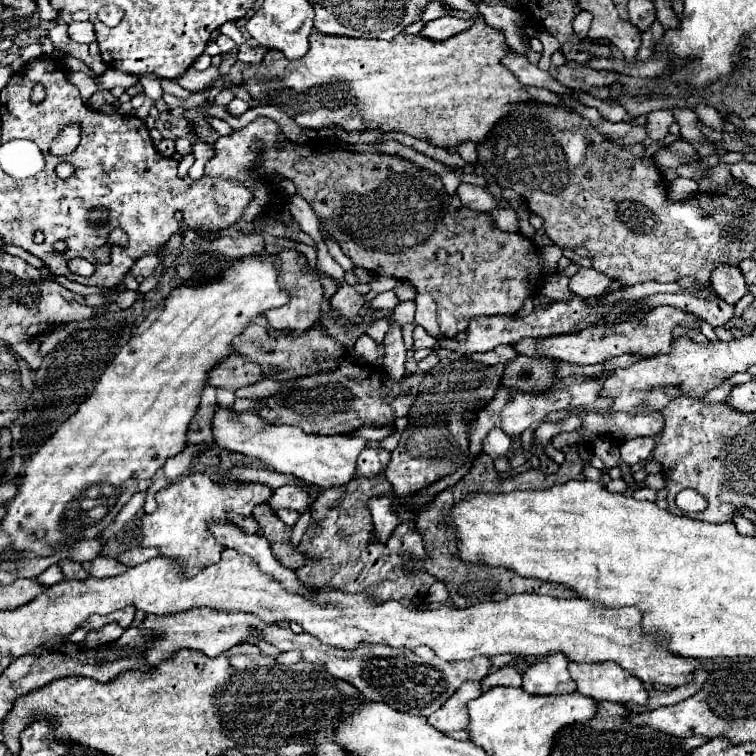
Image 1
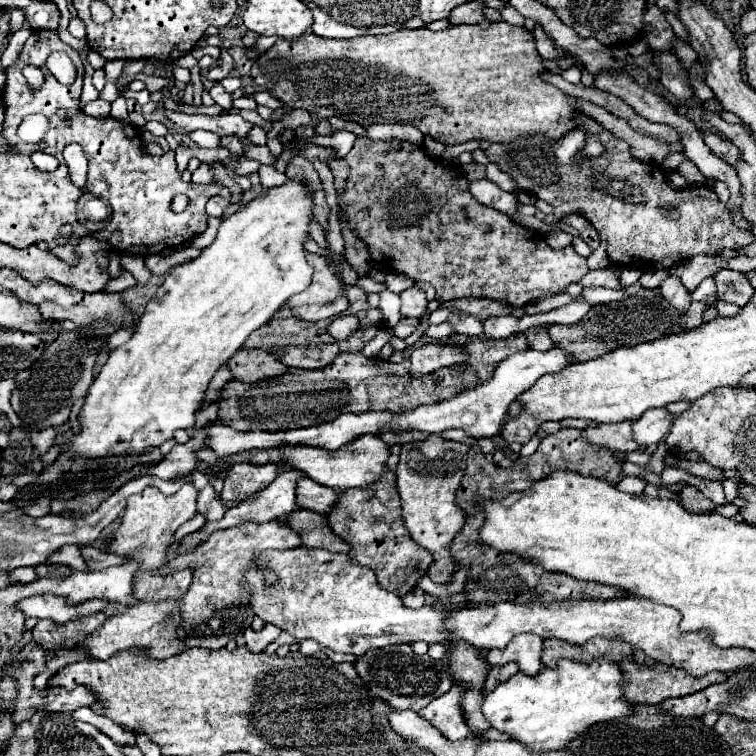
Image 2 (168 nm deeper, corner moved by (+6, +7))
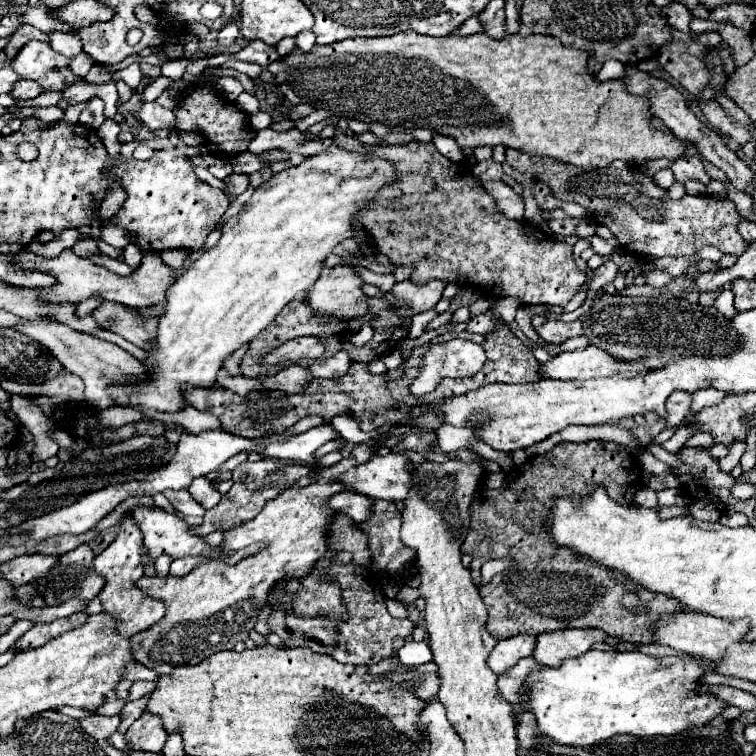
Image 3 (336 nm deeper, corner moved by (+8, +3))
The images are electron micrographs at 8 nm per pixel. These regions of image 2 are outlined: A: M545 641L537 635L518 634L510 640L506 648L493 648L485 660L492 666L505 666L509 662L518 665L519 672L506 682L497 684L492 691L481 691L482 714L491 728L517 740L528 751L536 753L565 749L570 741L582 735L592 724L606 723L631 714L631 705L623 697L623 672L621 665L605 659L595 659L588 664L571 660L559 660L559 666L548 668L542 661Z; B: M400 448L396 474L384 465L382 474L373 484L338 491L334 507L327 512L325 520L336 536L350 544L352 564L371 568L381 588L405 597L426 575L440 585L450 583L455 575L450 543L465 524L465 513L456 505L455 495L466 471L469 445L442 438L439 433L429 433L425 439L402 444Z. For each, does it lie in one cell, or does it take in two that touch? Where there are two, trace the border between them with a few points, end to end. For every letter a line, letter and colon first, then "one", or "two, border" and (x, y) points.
A: two, border (545, 667), (535, 675), (528, 675), (521, 670), (519, 671)
B: two, border (395, 474), (403, 524), (409, 535), (432, 554), (433, 562), (429, 566), (428, 574)

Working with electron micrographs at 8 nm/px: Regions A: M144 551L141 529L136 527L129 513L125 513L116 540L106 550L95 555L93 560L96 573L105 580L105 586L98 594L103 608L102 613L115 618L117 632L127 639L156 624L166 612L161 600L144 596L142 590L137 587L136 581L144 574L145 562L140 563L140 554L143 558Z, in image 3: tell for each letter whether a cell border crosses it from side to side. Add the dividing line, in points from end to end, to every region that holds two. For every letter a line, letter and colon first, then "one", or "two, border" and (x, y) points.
A: one

